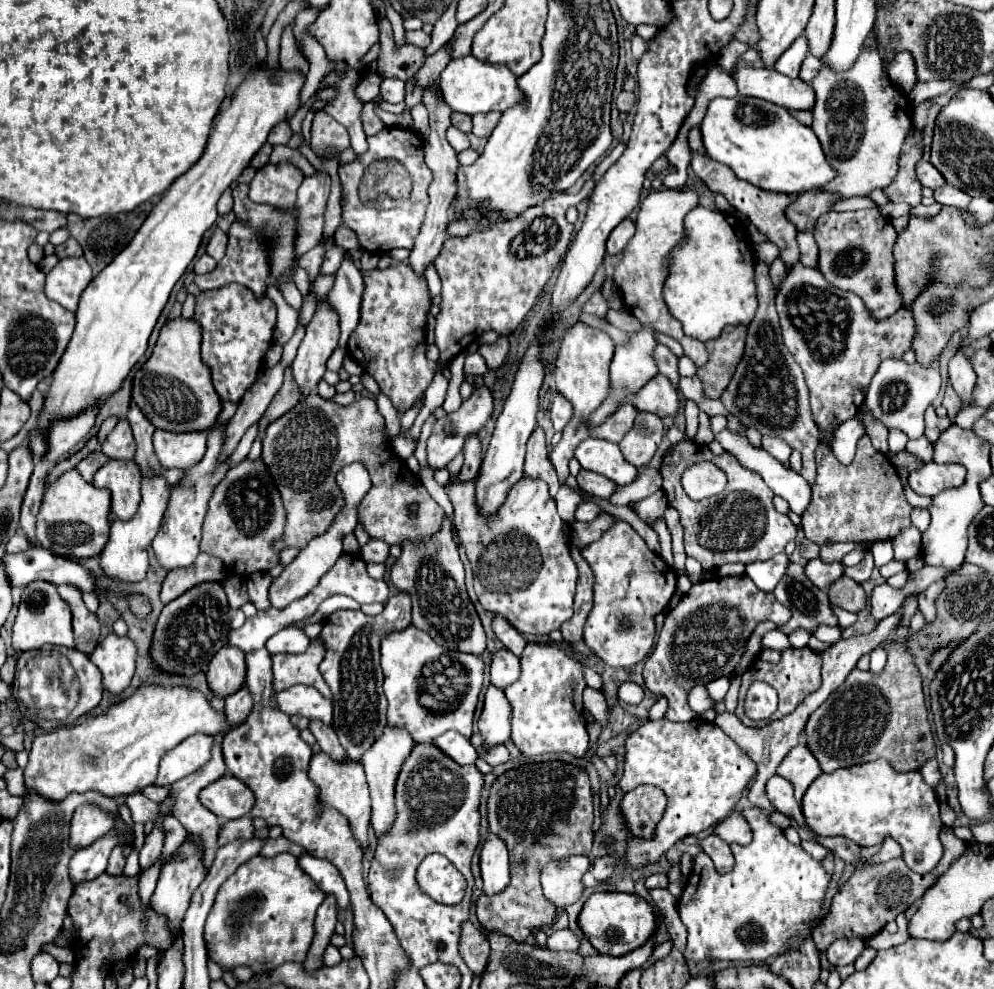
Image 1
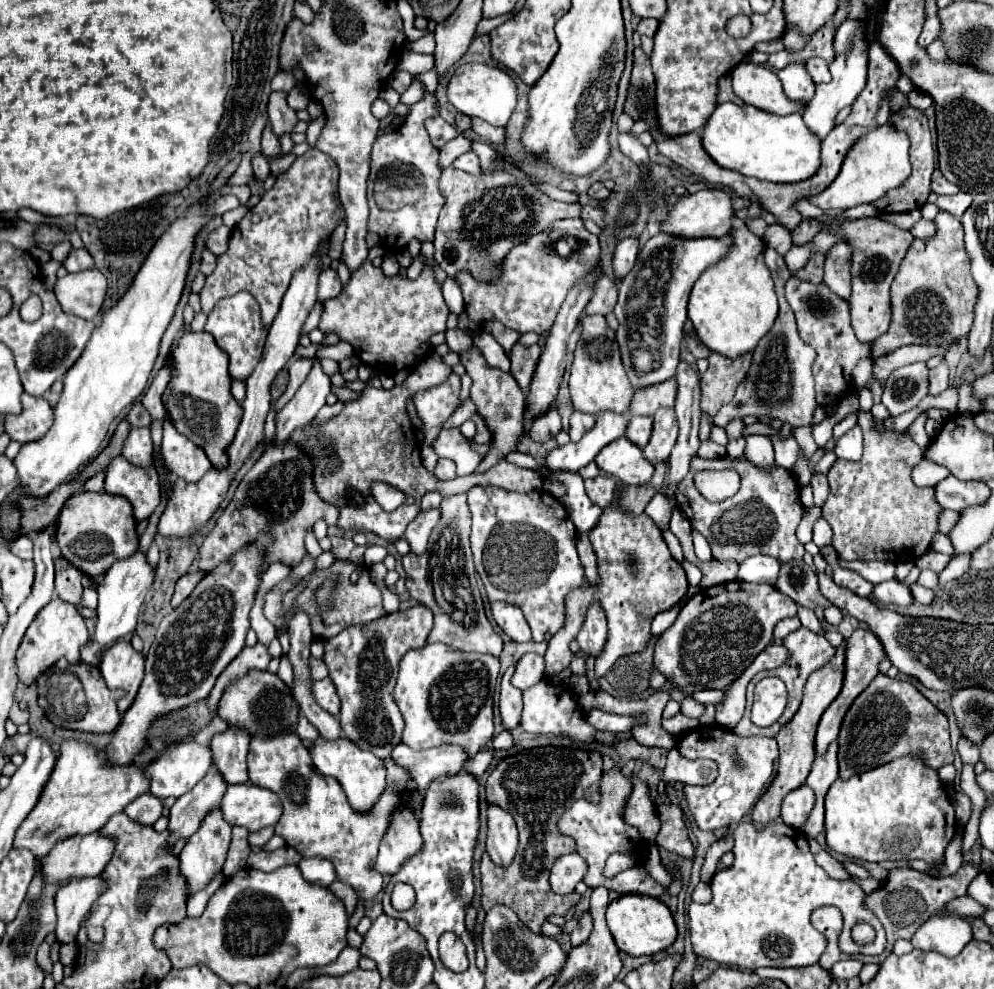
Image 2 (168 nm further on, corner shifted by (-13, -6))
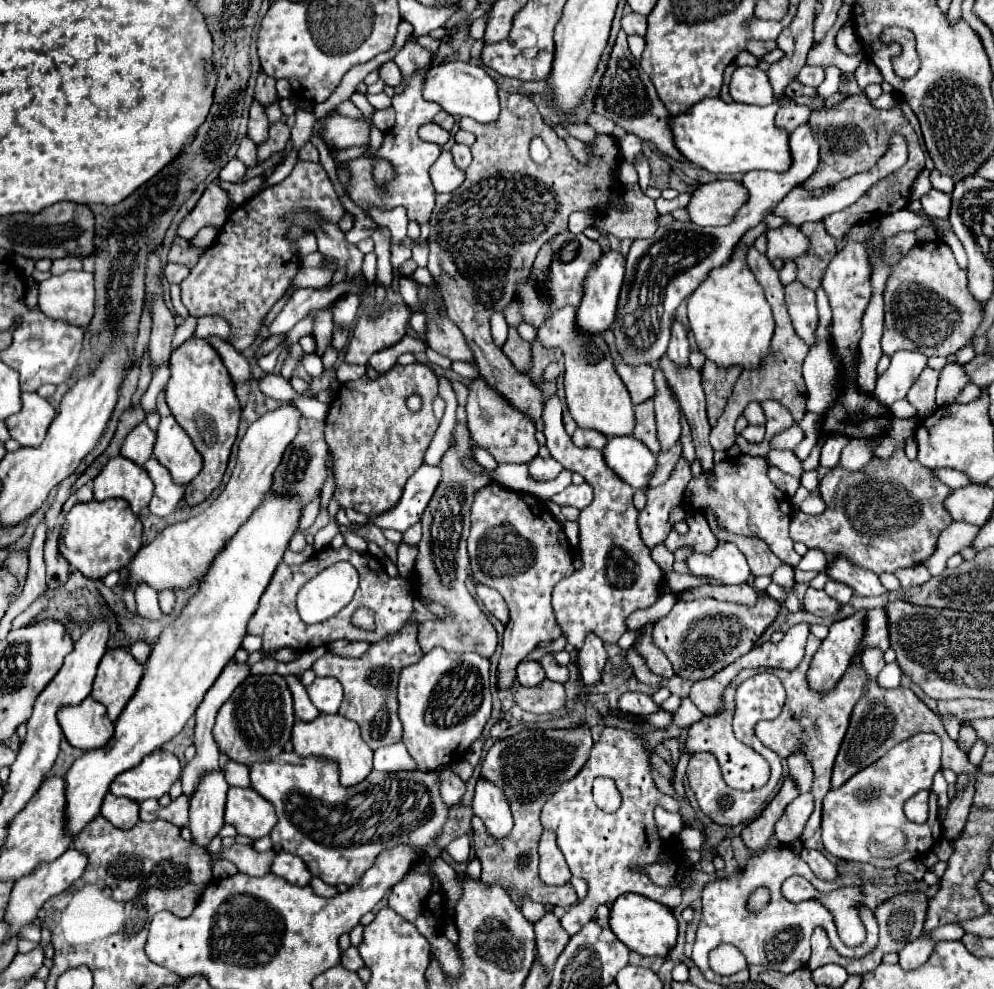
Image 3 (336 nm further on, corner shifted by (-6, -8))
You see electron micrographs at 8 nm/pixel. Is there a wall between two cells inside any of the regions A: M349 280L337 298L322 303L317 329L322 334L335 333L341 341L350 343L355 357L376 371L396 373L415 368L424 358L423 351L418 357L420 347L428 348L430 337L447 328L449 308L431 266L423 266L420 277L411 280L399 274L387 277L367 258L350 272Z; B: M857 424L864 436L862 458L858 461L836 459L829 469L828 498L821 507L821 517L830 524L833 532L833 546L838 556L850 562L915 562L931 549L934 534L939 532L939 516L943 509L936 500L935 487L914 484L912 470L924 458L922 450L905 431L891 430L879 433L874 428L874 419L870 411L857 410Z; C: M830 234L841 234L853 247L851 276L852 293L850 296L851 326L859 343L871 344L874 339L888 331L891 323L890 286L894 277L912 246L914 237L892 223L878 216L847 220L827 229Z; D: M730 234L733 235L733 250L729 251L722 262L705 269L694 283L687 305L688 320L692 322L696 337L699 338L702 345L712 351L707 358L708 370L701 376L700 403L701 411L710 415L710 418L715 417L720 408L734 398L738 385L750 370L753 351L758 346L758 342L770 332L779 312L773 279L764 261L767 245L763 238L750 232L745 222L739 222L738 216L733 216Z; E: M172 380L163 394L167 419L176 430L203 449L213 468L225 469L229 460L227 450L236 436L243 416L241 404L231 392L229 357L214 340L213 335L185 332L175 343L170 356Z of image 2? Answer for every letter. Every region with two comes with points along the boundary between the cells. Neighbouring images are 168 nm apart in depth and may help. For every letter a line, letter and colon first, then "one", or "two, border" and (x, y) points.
A: one
B: one
C: one
D: two, border (712, 352), (723, 354), (731, 359), (746, 352), (752, 353)
E: one

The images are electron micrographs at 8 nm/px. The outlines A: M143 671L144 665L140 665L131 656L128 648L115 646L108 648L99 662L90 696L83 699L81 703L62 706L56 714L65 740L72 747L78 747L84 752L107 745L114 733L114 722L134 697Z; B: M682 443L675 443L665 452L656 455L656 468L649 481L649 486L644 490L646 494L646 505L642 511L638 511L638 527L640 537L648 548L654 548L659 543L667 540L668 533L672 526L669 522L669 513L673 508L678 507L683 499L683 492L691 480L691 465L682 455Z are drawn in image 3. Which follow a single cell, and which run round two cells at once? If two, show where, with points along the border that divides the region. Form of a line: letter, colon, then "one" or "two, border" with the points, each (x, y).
A: two, border (90, 697), (93, 697), (102, 704), (106, 715), (113, 722)
B: two, border (681, 455), (674, 462), (674, 467), (666, 481), (648, 488)

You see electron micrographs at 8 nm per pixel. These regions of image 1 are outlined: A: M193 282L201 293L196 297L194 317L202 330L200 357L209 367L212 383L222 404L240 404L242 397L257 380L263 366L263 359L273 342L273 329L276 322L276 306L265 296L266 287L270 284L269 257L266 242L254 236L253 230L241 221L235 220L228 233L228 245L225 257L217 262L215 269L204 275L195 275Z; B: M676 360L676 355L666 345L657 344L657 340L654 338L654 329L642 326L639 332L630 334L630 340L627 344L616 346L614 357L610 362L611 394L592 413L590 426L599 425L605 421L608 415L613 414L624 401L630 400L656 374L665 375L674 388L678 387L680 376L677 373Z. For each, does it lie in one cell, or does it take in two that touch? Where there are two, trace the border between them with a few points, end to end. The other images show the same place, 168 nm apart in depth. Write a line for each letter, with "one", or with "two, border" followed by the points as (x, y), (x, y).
A: two, border (201, 292), (215, 286), (240, 283), (257, 297), (264, 296)
B: two, border (657, 344), (652, 349), (651, 358), (658, 373)

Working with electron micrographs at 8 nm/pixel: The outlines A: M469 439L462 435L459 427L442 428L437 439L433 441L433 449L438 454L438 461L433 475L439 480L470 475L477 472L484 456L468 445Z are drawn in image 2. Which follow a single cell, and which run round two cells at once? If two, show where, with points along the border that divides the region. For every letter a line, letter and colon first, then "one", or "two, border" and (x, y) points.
A: two, border (438, 458), (446, 457), (450, 459), (454, 463), (457, 474)

